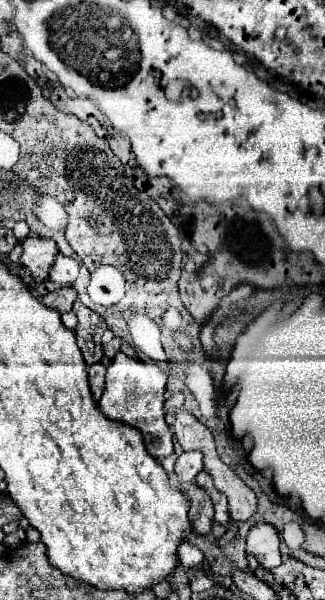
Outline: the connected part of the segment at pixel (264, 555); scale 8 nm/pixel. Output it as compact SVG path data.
M256 524L246 538L246 554L252 554L266 570L280 564L278 532L272 524Z

